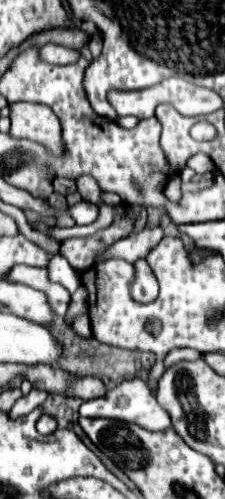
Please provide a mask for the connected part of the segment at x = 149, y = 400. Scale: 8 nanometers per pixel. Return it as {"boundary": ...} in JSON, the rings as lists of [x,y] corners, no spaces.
{"boundary":[[[130,379],[130,381],[126,381],[126,385],[114,385],[112,389],[108,389],[108,393],[104,397],[84,401],[80,407],[80,415],[82,417],[108,417],[108,419],[130,421],[130,423],[136,423],[136,425],[148,429],[148,431],[166,431],[170,427],[168,413],[164,413],[164,409],[160,409],[156,397],[148,389],[146,381],[142,381],[142,379]]]}

